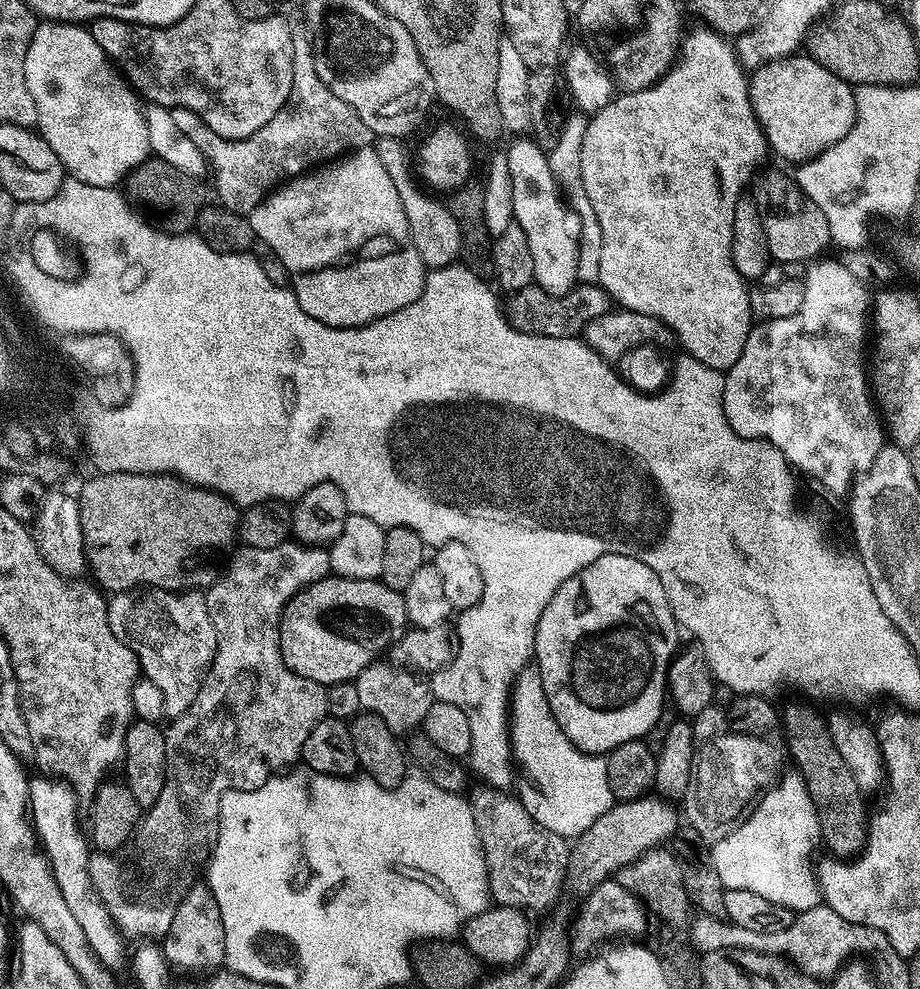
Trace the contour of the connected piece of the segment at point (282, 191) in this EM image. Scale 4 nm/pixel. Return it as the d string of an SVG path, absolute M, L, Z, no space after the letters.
M375 147L357 148L355 152L347 153L335 162L317 166L302 176L292 177L291 180L269 192L254 211L247 213L247 217L257 241L270 246L270 250L274 250L274 254L278 254L278 258L282 258L282 266L286 266L291 273L290 284L298 298L298 306L302 306L302 310L306 310L306 314L310 314L310 318L318 318L318 322L322 322L326 326L361 328L363 324L369 324L371 320L378 320L381 316L402 310L402 306L410 306L410 302L414 302L422 294L426 269L412 241L410 226L406 222L406 210L402 210L402 198L398 194L398 190L394 190L394 182L386 170L386 166L382 166L382 158L376 152Z

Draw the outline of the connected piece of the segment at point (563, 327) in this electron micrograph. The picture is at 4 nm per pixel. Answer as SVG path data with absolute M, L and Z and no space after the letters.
M530 283L525 288L511 293L506 300L506 315L508 323L520 332L545 336L546 338L579 337L586 325L610 311L610 297L597 284L577 283L565 296L546 294L536 283Z

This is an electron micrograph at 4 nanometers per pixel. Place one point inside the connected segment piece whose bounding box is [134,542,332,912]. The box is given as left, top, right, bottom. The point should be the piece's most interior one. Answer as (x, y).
(252, 714)

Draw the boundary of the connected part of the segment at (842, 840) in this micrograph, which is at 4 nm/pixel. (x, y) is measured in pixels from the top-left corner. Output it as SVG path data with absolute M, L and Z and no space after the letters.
M792 704L785 712L782 712L782 727L786 733L786 748L790 753L790 760L796 763L795 771L803 776L804 784L808 788L810 798L816 807L816 817L820 820L820 840L829 848L831 855L836 858L855 858L864 851L865 844L868 843L868 826L870 823L869 813L864 813L864 802L866 796L858 788L854 777L850 774L850 769L842 758L832 737L828 734L828 725L825 717L819 716L810 708L802 704Z

